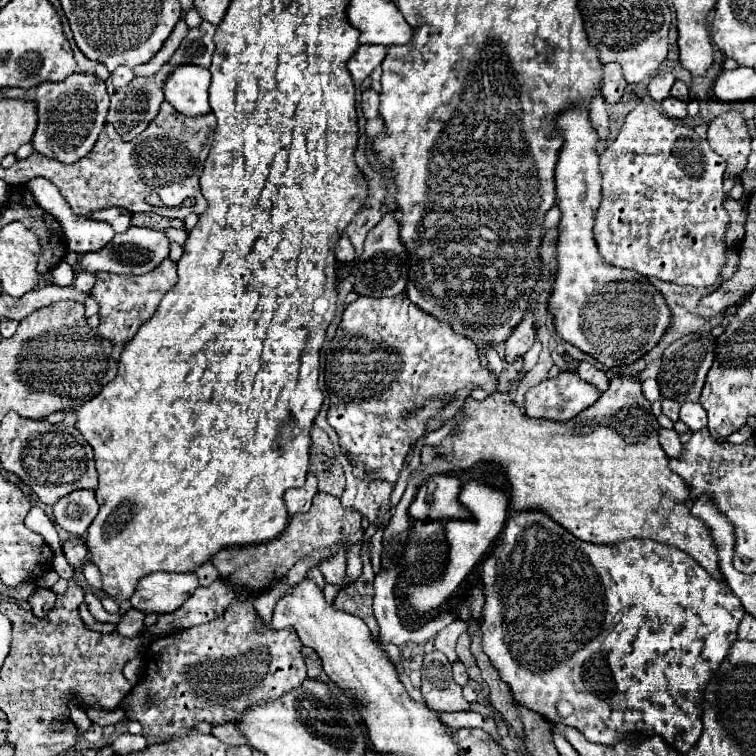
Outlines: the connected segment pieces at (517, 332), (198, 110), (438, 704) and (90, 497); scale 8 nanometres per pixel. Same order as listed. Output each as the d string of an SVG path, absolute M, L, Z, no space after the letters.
M527 309L521 323L511 329L509 339L505 341L507 361L513 361L515 357L527 353L533 341L535 341L535 319L533 319L533 309Z
M179 65L167 75L163 83L163 93L165 99L179 113L187 117L197 117L211 111L209 85L211 85L211 73L207 67Z
M434 650L427 653L421 667L421 693L433 711L467 711L469 703L461 695L461 687L453 681L449 659Z
M73 491L53 505L55 523L75 537L87 535L87 529L93 523L97 511L99 503L95 501L93 491Z

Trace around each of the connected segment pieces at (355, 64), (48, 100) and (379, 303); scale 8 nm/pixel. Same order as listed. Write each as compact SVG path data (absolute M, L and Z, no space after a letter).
M359 45L353 57L347 61L347 69L351 71L353 81L367 79L375 67L379 67L385 59L387 47L383 45Z
M73 73L61 83L41 83L31 89L33 103L37 105L39 125L33 135L33 147L41 155L61 163L75 163L85 157L101 133L109 109L109 93L105 81L89 73Z
M359 297L345 313L335 333L335 339L325 351L325 381L329 391L327 421L339 435L339 445L351 465L359 467L369 479L385 479L395 483L411 445L427 433L427 423L435 419L443 409L443 395L455 395L459 389L483 389L487 393L497 391L497 375L489 367L481 365L477 345L453 331L453 327L419 309L409 297Z

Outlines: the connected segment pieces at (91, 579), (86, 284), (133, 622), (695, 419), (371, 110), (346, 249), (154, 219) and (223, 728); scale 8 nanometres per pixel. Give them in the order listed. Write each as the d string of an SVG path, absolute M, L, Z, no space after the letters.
M90 562L84 563L81 566L81 570L85 575L86 580L93 587L101 590L102 589L102 577L98 568Z
M77 273L73 287L81 293L91 293L93 285L95 285L95 275L93 273Z
M131 608L126 612L116 626L116 632L123 638L136 638L142 635L141 629L145 615L137 609Z
M683 403L679 419L691 429L691 431L701 431L707 427L707 413L701 403Z
M373 89L363 91L363 97L361 97L361 109L363 109L363 115L365 115L367 119L379 117L379 93L373 91Z
M343 235L339 239L339 243L335 245L335 257L341 261L341 263L351 263L355 259L355 247L351 245L351 241L347 239L347 235Z
M135 213L131 217L131 225L139 225L139 227L149 227L149 229L167 229L167 227L175 227L175 229L185 229L185 223L181 219L165 219L159 217L157 213Z
M235 723L213 727L213 735L227 745L247 745L247 737L241 733L241 729Z

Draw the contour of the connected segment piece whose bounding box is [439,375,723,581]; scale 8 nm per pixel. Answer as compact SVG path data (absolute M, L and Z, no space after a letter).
M615 375L601 399L591 405L589 411L581 411L567 423L527 419L509 399L509 393L501 391L489 395L485 401L467 397L463 411L465 421L457 425L455 435L447 435L441 441L441 453L449 459L455 457L455 471L469 469L479 461L501 463L511 483L513 509L541 509L581 541L591 541L597 545L615 545L627 539L653 539L673 545L691 555L711 577L723 581L711 529L701 519L691 515L691 489L669 469L669 457L657 439L661 425L651 413L651 403L645 399L641 379L637 375Z

